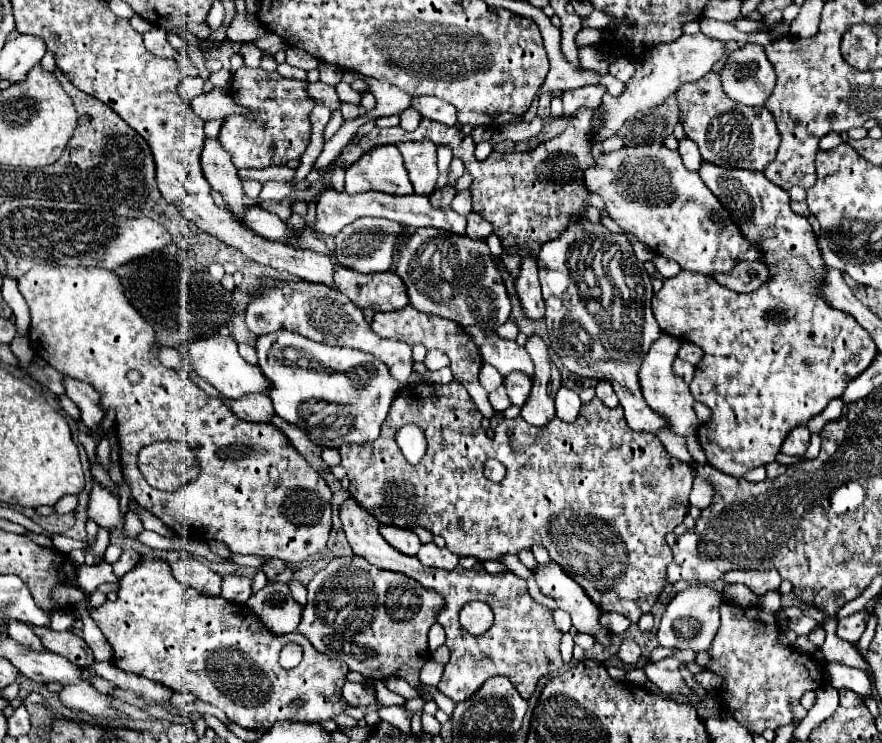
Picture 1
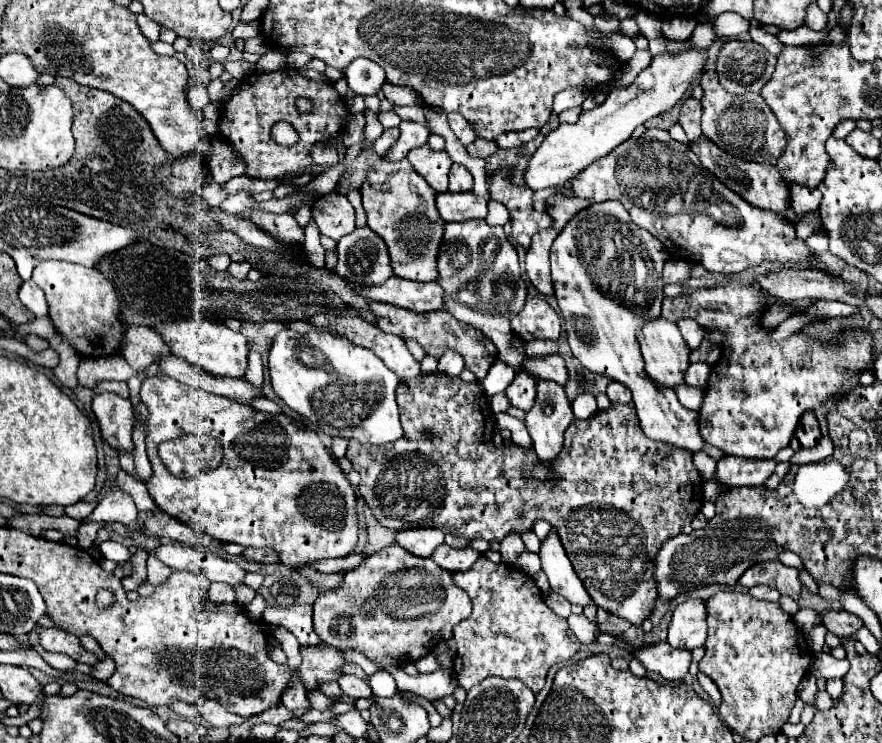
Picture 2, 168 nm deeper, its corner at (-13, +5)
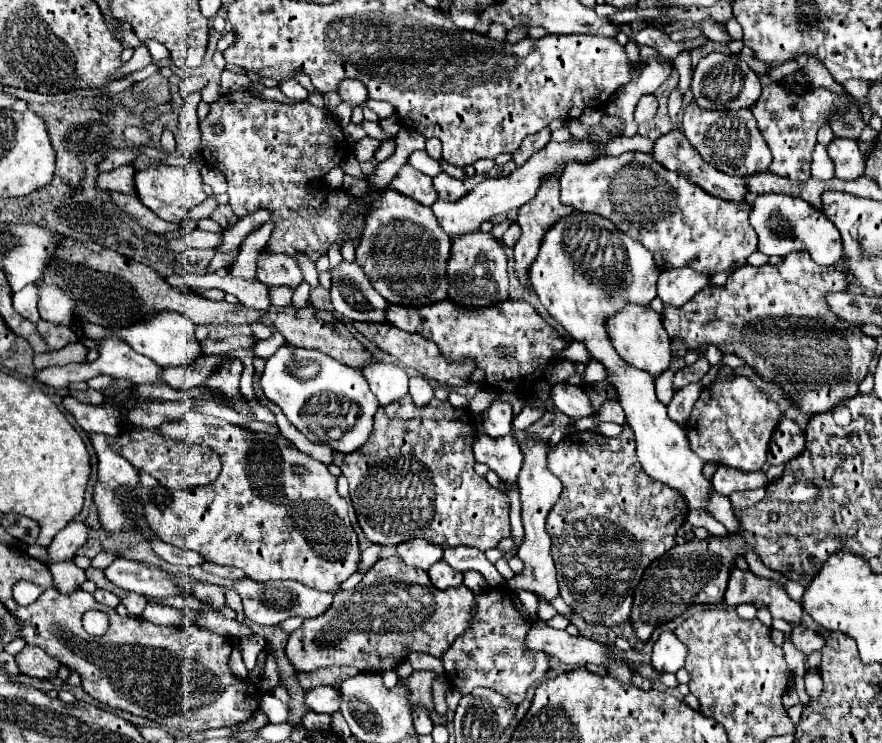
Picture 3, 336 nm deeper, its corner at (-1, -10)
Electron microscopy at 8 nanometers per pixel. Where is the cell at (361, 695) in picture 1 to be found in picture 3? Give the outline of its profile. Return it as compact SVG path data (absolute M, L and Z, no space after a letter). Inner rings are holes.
M317 686L307 692L307 706L313 712L327 712L327 714L339 712L341 702L343 702L341 692L333 686Z

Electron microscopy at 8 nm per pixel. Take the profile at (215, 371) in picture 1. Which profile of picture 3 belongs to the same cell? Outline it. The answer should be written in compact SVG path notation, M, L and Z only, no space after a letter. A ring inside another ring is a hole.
M167 312L155 314L149 320L135 324L131 328L123 328L121 338L139 354L151 358L161 368L177 368L177 366L191 366L197 358L205 356L201 342L195 338L195 324L189 322L183 314Z

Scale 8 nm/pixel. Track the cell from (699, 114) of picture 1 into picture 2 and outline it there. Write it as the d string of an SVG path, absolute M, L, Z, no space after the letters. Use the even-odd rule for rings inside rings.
M707 65L705 73L701 75L701 81L699 81L703 87L703 99L701 99L703 135L709 137L715 145L721 145L723 151L727 151L739 159L775 165L787 145L785 133L783 133L777 117L765 105L765 101L759 93L745 93L743 97L731 97L731 93L727 93L719 85L715 71L711 71L711 69L713 67Z

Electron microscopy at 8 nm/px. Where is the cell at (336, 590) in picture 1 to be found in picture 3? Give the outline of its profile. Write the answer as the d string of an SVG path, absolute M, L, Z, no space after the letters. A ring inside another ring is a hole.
M391 556L387 560L381 558L363 576L359 590L337 592L327 612L317 618L307 618L301 628L291 632L287 640L287 658L293 668L301 672L309 672L321 666L353 666L361 672L379 674L401 664L409 652L427 652L441 656L453 644L453 640L469 628L473 606L473 592L465 586L439 590L431 584L425 570L407 568L407 564L403 564L403 560L397 560L397 556Z

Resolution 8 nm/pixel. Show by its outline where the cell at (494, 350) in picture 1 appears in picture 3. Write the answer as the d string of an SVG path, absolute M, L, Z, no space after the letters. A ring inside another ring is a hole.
M555 384L549 390L549 398L553 400L555 408L565 412L571 418L585 418L591 416L595 410L589 404L587 394L573 384Z

